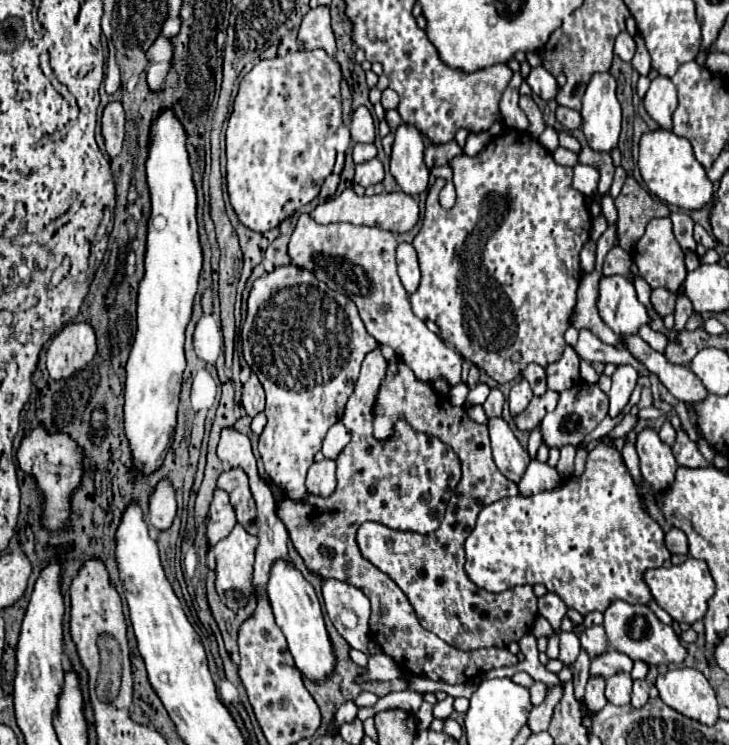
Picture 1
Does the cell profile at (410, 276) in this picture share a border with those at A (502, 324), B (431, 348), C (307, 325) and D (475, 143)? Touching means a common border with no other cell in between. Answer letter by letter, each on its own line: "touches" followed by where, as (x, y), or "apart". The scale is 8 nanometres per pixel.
A: touches (419, 268)
B: touches (397, 272)
C: apart
D: apart

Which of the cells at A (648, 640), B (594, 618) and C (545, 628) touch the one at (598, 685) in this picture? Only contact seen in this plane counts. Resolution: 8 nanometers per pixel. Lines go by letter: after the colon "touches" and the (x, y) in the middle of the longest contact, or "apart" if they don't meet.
A: apart
B: apart
C: apart

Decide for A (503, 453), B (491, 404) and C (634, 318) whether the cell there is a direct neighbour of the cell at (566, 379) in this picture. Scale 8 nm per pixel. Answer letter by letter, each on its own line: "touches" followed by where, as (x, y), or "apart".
A: apart
B: apart
C: apart

